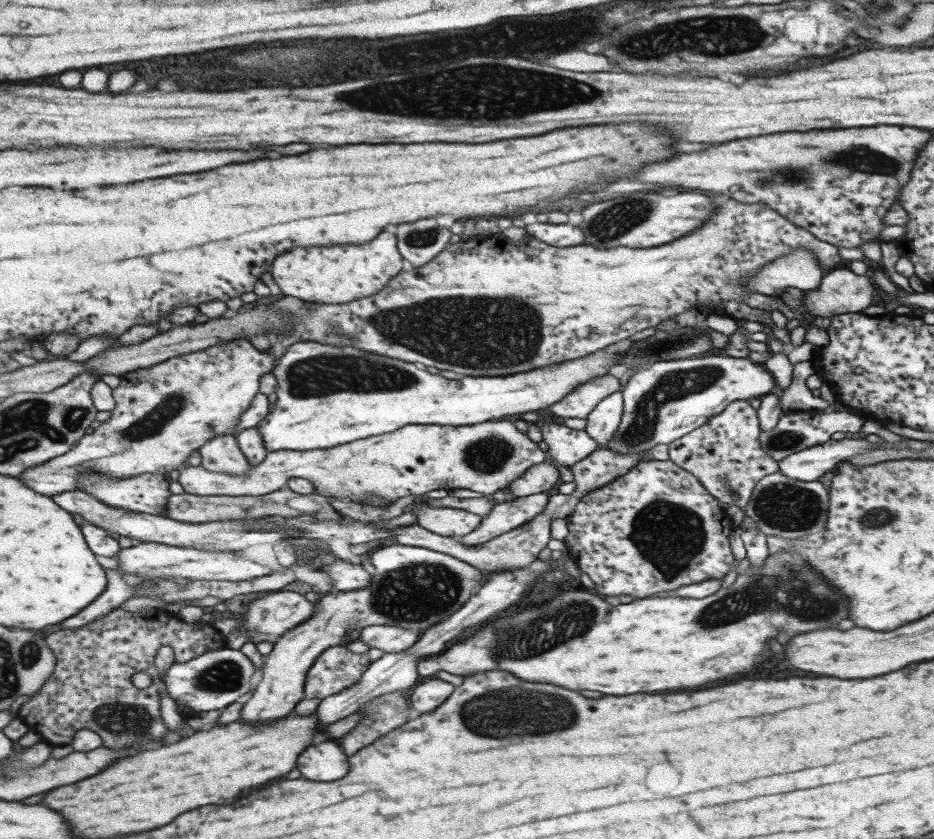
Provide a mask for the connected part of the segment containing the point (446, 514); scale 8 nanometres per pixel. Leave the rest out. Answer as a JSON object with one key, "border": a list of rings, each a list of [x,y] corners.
{"border":[[[427,502],[414,510],[416,524],[433,534],[460,538],[473,532],[483,519],[480,515],[458,508],[434,508]]]}

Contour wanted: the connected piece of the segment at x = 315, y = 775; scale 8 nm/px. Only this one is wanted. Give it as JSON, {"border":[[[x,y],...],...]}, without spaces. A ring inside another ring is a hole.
{"border":[[[322,742],[318,746],[308,746],[302,752],[296,762],[296,768],[308,780],[332,782],[346,776],[348,758],[334,742]]]}

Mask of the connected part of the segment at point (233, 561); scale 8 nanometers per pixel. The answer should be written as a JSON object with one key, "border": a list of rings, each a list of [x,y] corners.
{"border":[[[144,542],[122,548],[116,556],[120,572],[134,573],[142,577],[168,578],[182,576],[193,581],[228,580],[238,582],[266,576],[272,572],[268,566],[247,560],[231,551],[208,551],[204,549],[180,548],[170,545]]]}

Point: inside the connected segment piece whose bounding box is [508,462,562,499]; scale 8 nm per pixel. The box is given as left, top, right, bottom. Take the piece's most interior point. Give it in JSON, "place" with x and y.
{"place":[540,477]}

